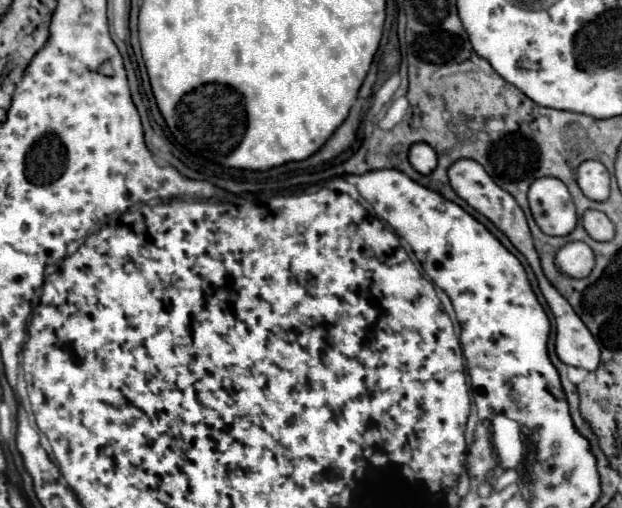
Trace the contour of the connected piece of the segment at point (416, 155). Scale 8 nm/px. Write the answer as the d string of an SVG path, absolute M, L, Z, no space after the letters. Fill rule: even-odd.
M426 142L412 144L408 160L420 174L430 174L436 168L436 152Z

